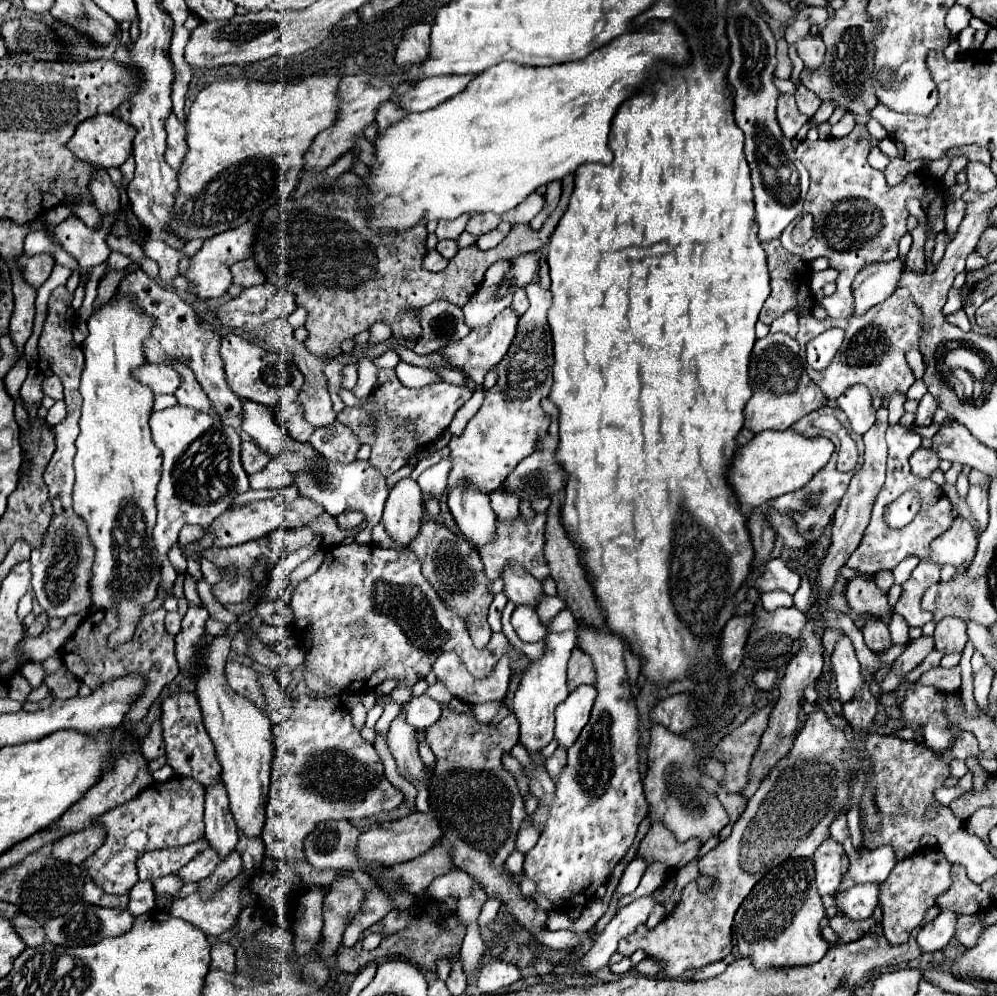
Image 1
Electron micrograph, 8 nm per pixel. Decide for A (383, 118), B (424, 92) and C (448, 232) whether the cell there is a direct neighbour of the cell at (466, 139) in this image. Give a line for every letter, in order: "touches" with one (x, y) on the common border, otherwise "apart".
A: touches (392, 124)
B: touches (444, 100)
C: touches (454, 218)

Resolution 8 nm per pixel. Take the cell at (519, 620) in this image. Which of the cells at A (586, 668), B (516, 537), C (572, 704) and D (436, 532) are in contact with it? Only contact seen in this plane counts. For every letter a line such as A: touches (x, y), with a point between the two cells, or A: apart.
A: apart
B: apart
C: apart
D: apart

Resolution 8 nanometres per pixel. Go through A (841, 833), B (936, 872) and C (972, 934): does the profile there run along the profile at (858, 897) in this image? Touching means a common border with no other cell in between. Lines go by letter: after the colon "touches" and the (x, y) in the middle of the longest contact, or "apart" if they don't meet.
A: apart
B: touches (878, 894)
C: apart

